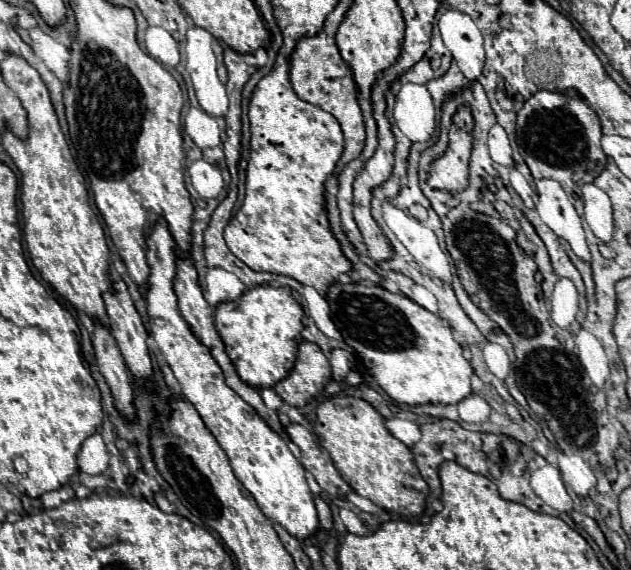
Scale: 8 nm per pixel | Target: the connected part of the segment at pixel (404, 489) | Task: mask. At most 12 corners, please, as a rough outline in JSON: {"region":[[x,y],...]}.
{"region":[[364,399],[318,405],[342,479],[378,507],[422,515],[412,451]]}

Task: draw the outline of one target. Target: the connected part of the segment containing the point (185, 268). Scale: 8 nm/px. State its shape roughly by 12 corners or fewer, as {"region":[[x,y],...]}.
{"region":[[178,259],[174,291],[194,335],[210,349],[232,387],[264,421],[282,431],[278,413],[244,383],[214,327],[190,259]]}

